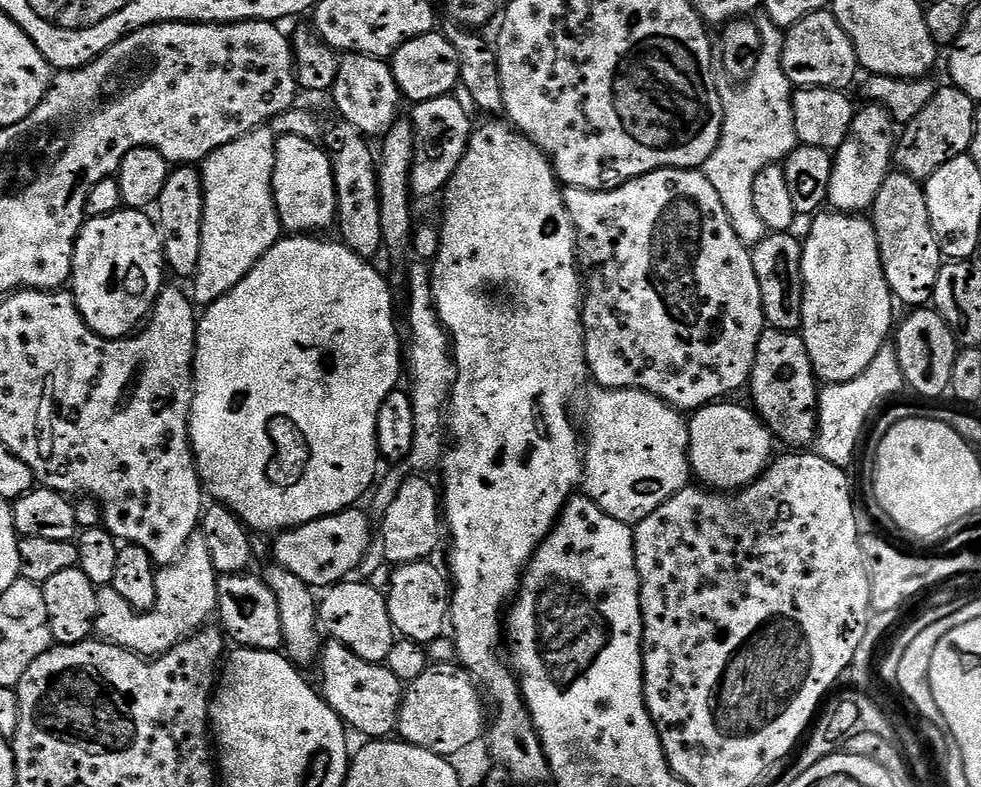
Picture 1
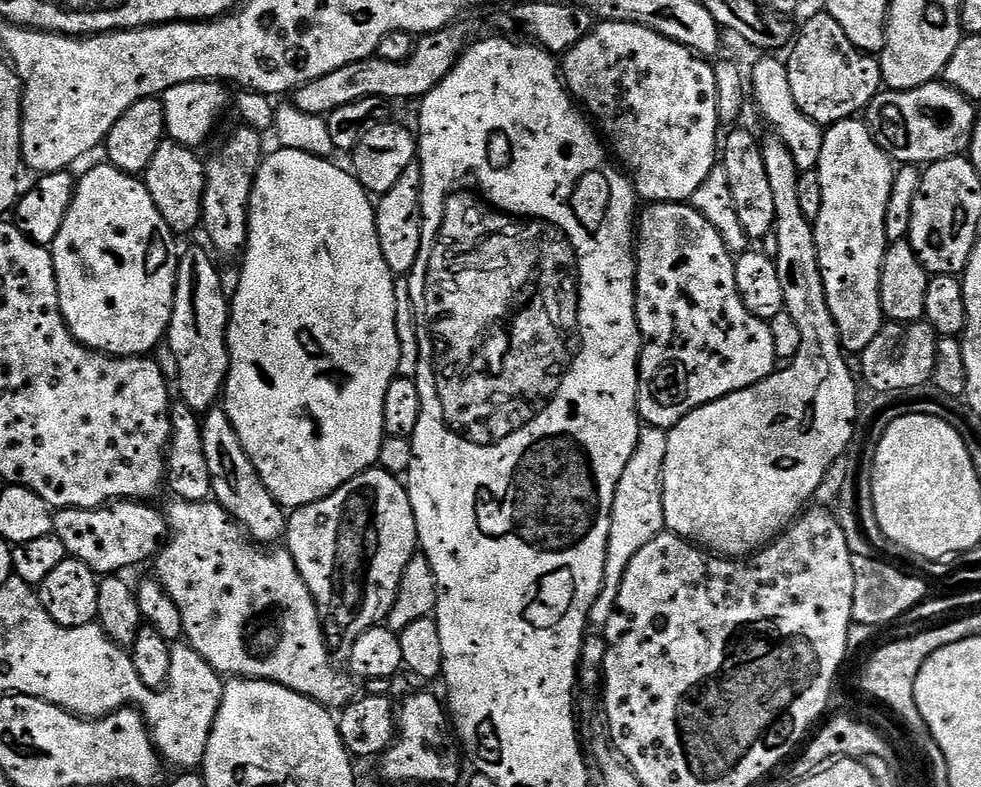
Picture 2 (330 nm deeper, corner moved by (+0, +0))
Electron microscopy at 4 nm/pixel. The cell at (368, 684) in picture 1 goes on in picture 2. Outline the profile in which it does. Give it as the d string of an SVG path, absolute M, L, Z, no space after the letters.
M173 499L171 503L172 505L166 508L170 535L167 544L160 549L160 555L155 557L156 572L154 572L154 576L155 579L160 581L160 584L166 590L166 594L170 594L174 606L178 606L178 614L182 614L182 626L187 643L191 644L194 650L198 650L198 654L202 654L202 658L206 658L213 670L220 673L221 677L224 678L269 680L275 684L286 686L303 696L309 696L311 700L316 700L329 710L342 710L357 699L358 688L356 692L355 686L352 685L354 683L353 677L343 671L340 673L332 665L333 653L324 639L321 609L316 607L306 582L302 582L302 574L298 574L298 566L294 566L294 558L288 553L287 547L261 546L229 516L224 507L215 502L186 502L185 500Z

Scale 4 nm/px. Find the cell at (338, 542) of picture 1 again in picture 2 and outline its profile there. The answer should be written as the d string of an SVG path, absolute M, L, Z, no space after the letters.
M113 500L112 503L102 508L61 508L53 515L52 531L66 546L71 559L90 566L97 577L115 576L124 574L127 568L135 564L144 564L160 555L160 549L168 542L170 531L168 528L168 517L163 511L160 512L148 502L138 500Z

